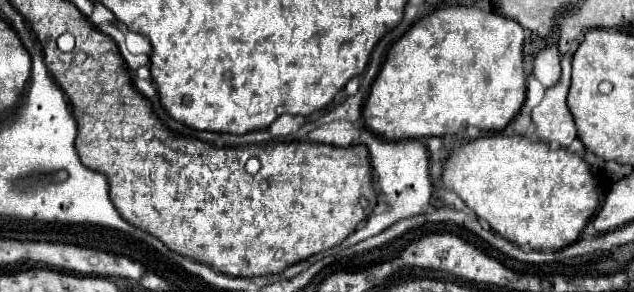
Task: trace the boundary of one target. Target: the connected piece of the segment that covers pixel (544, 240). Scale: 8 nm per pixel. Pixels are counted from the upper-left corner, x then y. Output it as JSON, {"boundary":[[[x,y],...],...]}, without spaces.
{"boundary":[[[489,135],[489,137],[479,137],[479,139],[473,139],[473,141],[467,141],[463,143],[461,147],[453,149],[447,157],[447,163],[445,163],[445,169],[443,169],[443,183],[447,187],[451,187],[453,191],[457,191],[461,195],[461,199],[465,201],[465,205],[483,221],[489,223],[489,227],[499,233],[501,237],[505,237],[507,241],[523,247],[523,249],[535,249],[535,251],[555,251],[555,249],[563,249],[567,245],[571,245],[575,239],[579,239],[581,231],[585,229],[585,225],[595,217],[597,213],[597,207],[599,207],[599,195],[597,195],[597,189],[595,189],[595,179],[593,179],[593,173],[589,169],[589,165],[585,163],[585,159],[577,153],[571,153],[567,149],[553,149],[551,145],[543,143],[543,141],[533,141],[529,137],[523,137],[523,135]]]}

